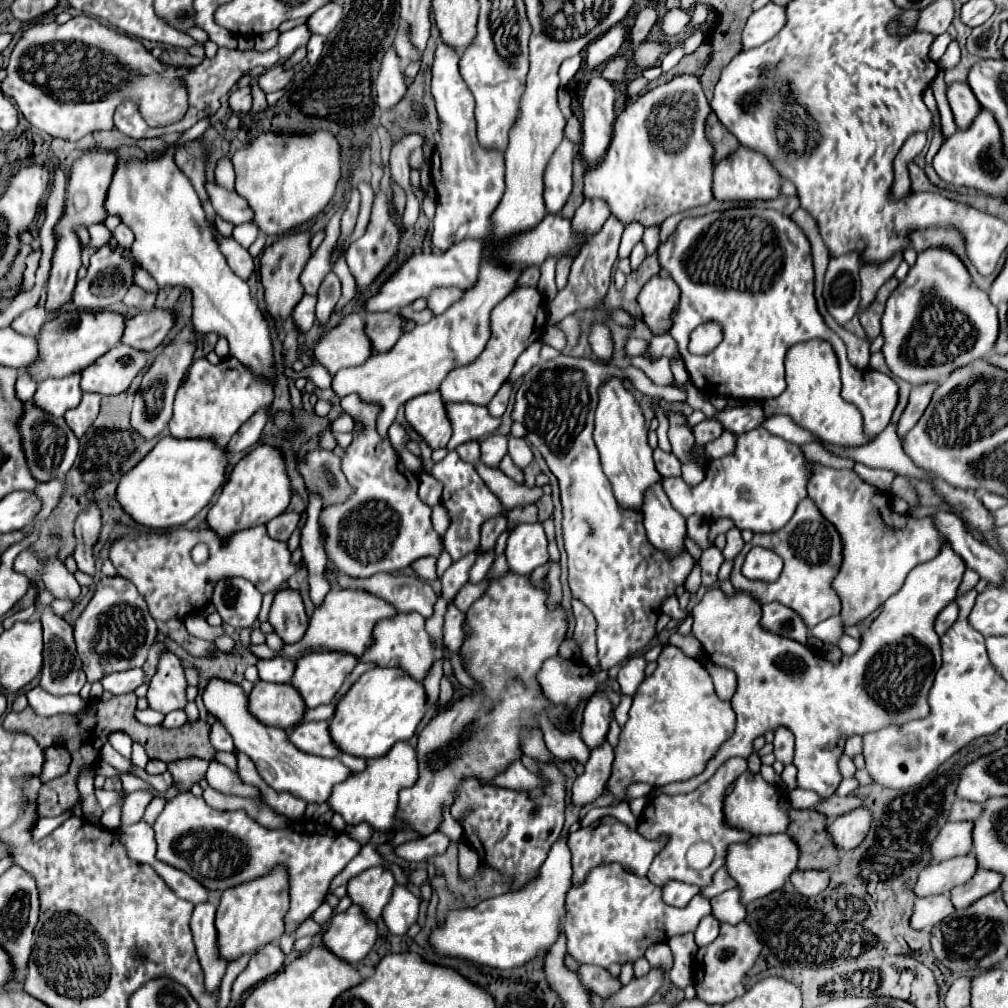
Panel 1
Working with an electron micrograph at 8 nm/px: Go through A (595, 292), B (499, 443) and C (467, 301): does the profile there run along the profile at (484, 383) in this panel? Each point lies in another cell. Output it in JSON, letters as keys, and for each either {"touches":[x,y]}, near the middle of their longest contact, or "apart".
{"A":{"touches":[547,311]},"B":"apart","C":{"touches":[486,341]}}

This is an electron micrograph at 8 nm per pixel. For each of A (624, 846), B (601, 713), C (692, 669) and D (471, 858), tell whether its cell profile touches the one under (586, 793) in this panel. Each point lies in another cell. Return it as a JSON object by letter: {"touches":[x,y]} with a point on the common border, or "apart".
{"A":"apart","B":{"touches":[598,745]},"C":{"touches":[610,769]},"D":"apart"}

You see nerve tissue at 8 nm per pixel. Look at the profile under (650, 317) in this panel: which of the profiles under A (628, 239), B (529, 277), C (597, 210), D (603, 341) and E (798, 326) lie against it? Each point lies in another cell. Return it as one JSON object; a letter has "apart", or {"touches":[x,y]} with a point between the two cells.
{"A":"apart","B":"apart","C":"apart","D":"apart","E":{"touches":[678,299]}}

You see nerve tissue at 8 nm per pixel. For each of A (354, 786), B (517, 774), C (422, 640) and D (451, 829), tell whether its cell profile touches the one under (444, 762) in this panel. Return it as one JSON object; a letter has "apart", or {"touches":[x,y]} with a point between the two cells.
{"A":{"touches":[405,788]},"B":{"touches":[505,770]},"C":"apart","D":{"touches":[441,814]}}

